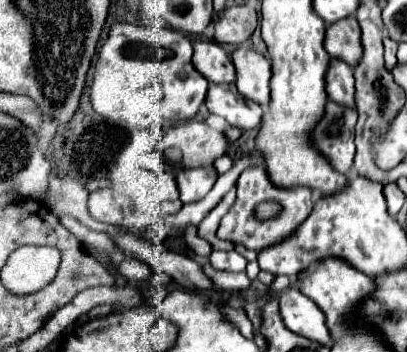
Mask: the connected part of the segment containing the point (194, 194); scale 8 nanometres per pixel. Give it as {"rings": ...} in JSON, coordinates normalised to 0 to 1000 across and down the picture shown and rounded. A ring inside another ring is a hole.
{"rings":[[[523,469],[509,474],[484,474],[484,480],[455,480],[435,491],[435,531],[450,577],[474,577],[504,560],[523,520],[533,514],[533,486]]]}

